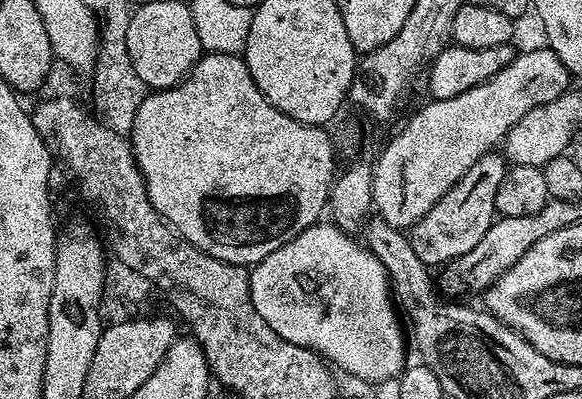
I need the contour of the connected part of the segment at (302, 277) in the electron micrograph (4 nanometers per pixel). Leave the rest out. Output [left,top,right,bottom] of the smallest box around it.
[249,222,407,383]

